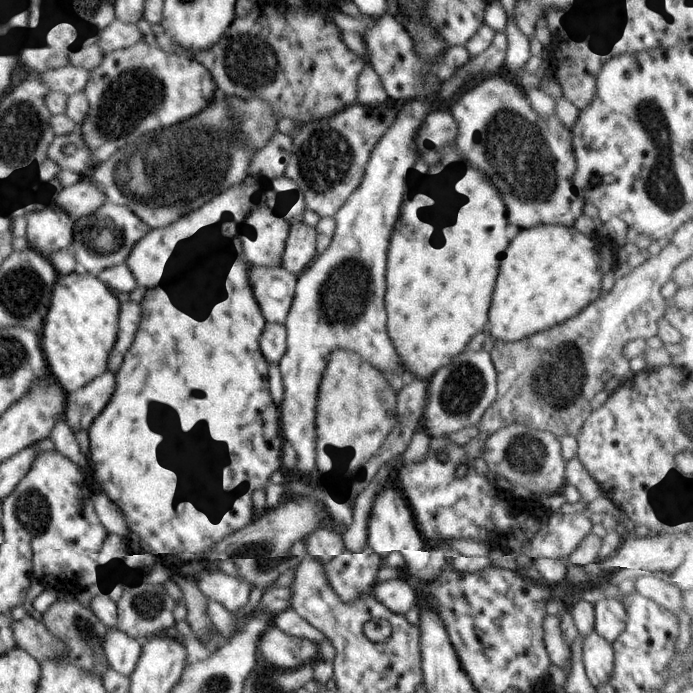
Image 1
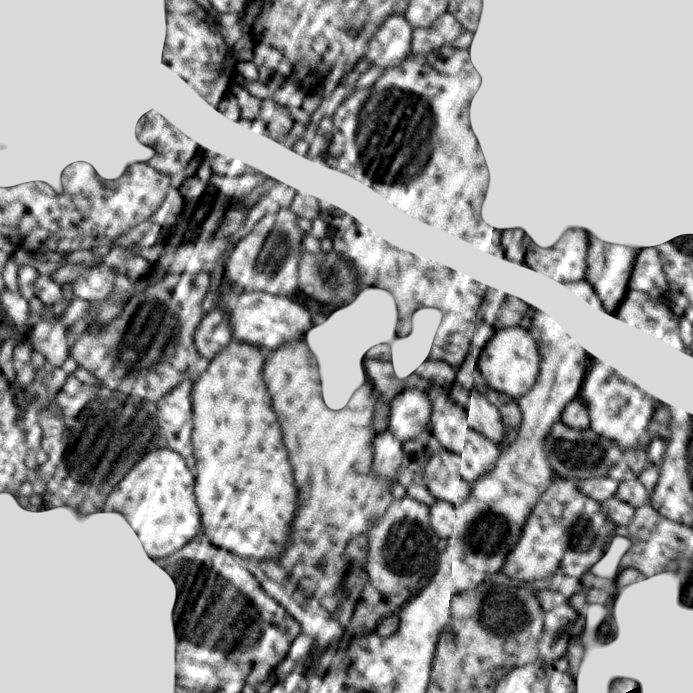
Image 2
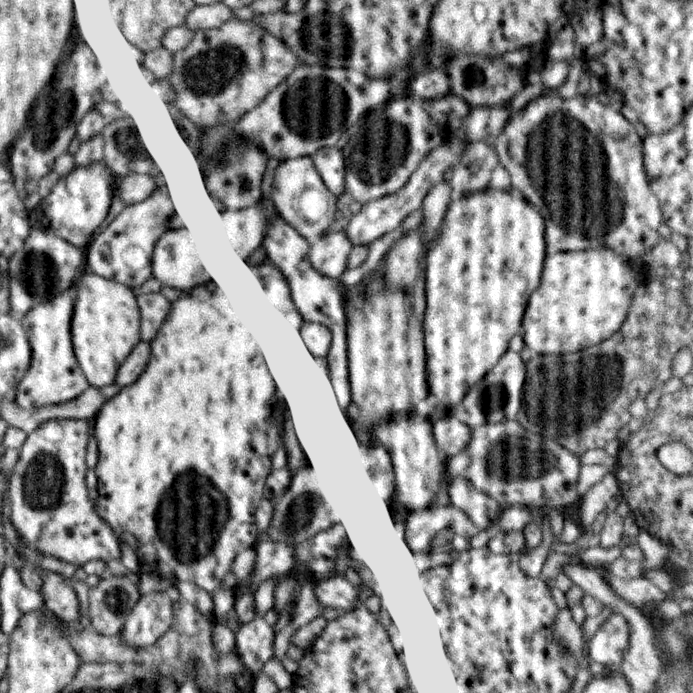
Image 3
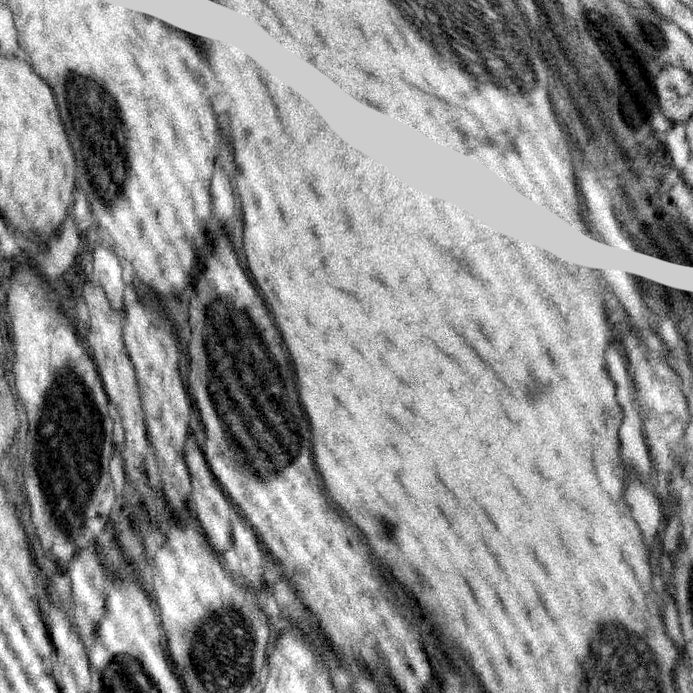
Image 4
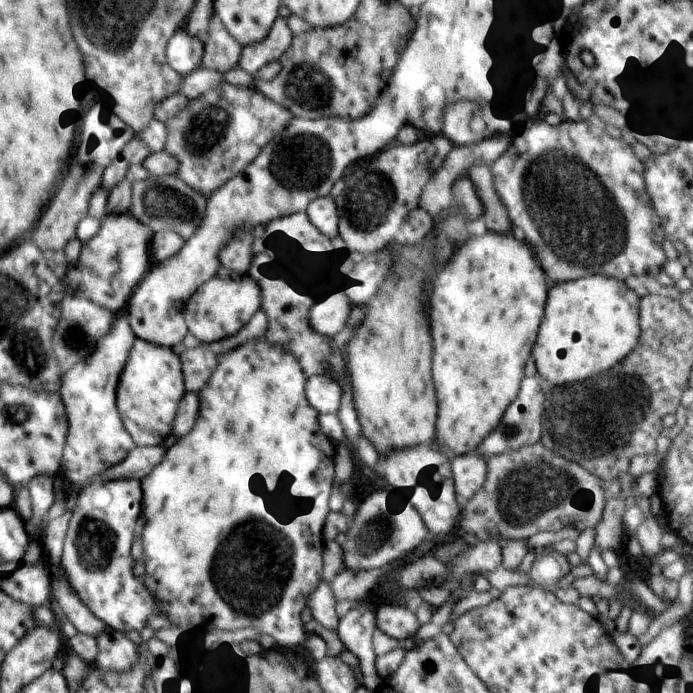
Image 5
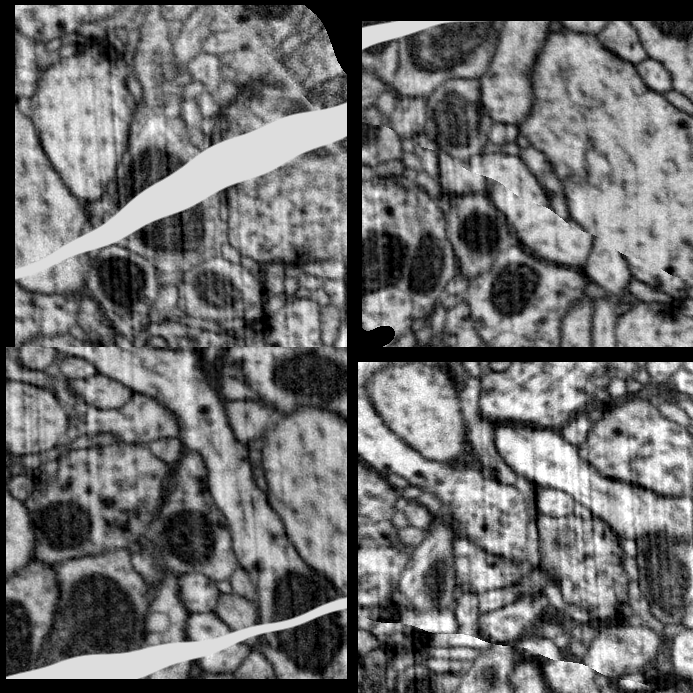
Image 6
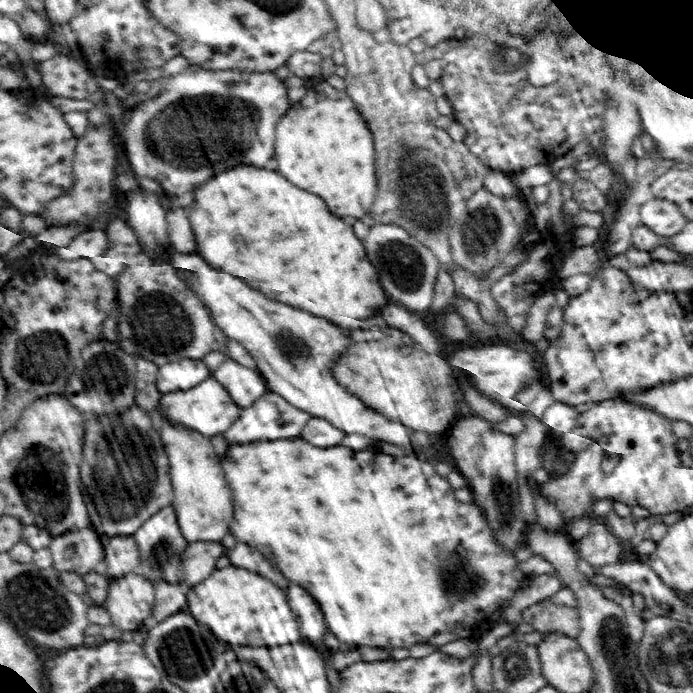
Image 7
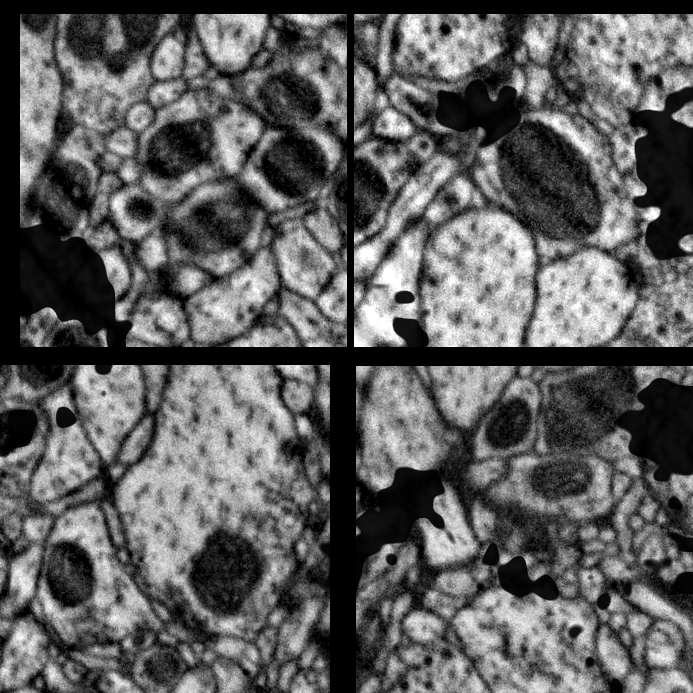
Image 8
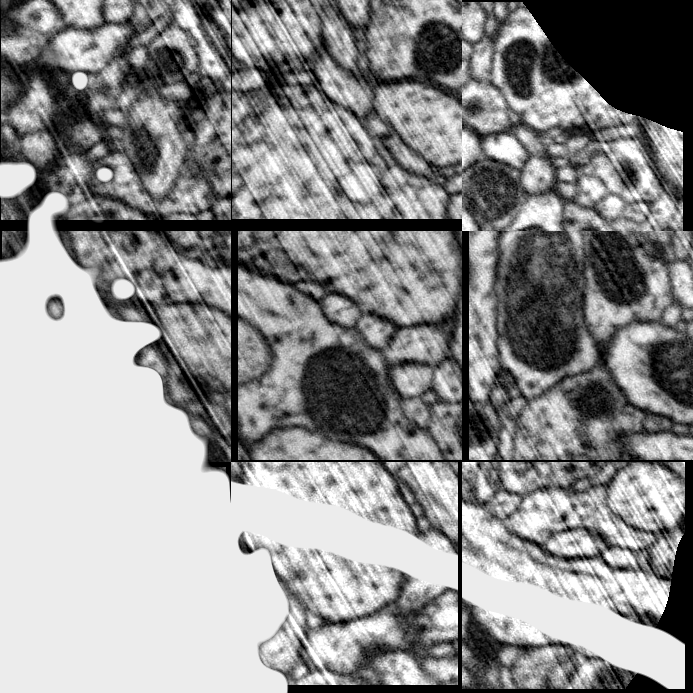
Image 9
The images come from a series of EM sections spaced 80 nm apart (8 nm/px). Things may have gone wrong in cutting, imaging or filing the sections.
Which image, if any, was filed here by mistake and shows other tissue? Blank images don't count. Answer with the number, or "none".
4

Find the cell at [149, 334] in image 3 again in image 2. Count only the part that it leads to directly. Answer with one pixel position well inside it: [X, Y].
[503, 309]

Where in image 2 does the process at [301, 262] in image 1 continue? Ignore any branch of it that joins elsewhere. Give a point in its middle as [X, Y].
[409, 413]

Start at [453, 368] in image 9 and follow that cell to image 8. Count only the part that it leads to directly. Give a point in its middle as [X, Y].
[322, 226]

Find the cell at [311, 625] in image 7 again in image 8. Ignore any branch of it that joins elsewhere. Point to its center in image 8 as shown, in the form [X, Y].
[133, 448]

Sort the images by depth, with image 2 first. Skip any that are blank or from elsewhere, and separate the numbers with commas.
2, 5, 3, 8, 7, 1, 6, 9

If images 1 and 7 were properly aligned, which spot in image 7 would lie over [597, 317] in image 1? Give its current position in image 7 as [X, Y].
[376, 113]

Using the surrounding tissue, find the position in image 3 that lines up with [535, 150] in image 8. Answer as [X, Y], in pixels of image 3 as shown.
[562, 136]

